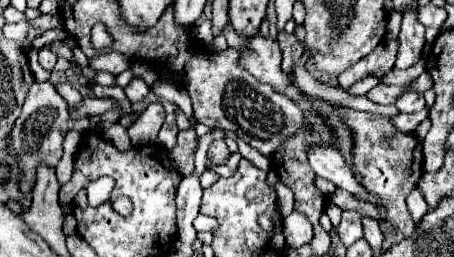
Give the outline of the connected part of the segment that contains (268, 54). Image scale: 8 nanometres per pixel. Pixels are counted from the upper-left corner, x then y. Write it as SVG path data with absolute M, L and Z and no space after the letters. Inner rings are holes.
M260 35L242 37L242 39L246 43L246 47L240 51L240 57L238 57L238 65L242 69L246 69L258 81L272 85L278 93L286 95L294 103L308 101L308 105L314 105L314 101L298 89L294 75L284 73L280 69L282 55L280 55L278 41L274 41L270 37L260 37Z

